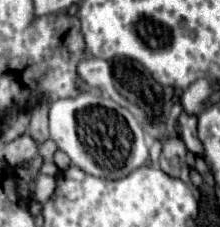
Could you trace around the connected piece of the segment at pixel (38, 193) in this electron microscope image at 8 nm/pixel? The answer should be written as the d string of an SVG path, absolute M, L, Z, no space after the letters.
M37 176L37 184L35 184L33 198L35 198L37 202L41 202L41 204L43 204L43 202L47 202L47 200L49 200L49 196L53 194L55 186L57 186L55 176Z

